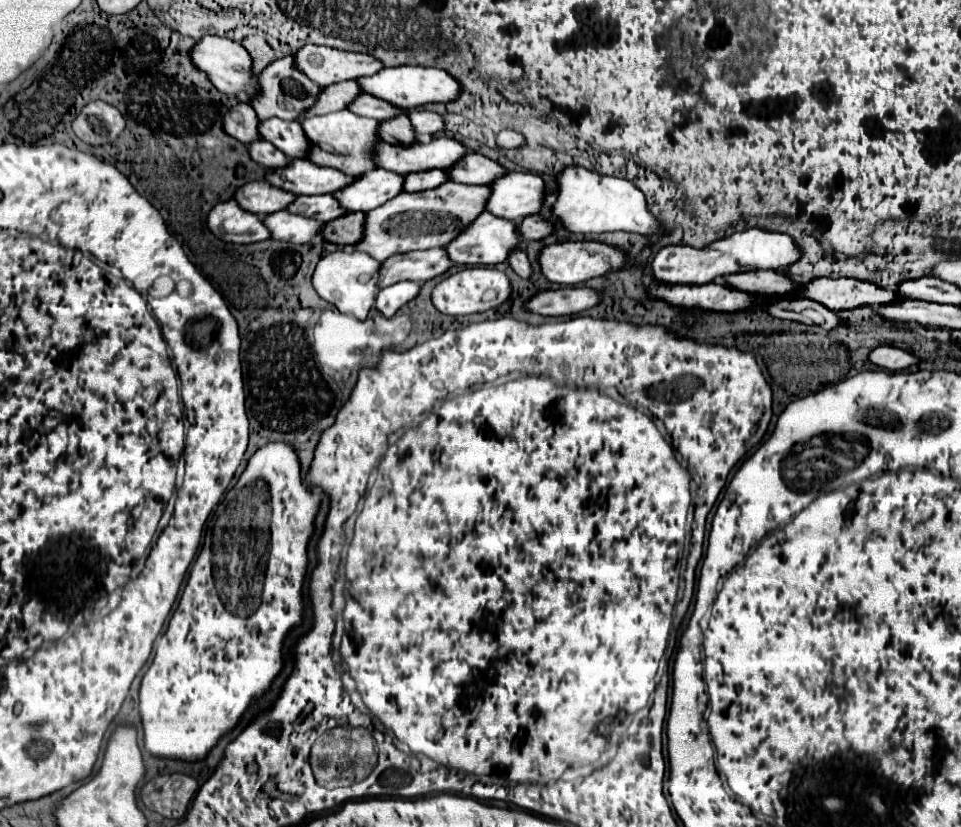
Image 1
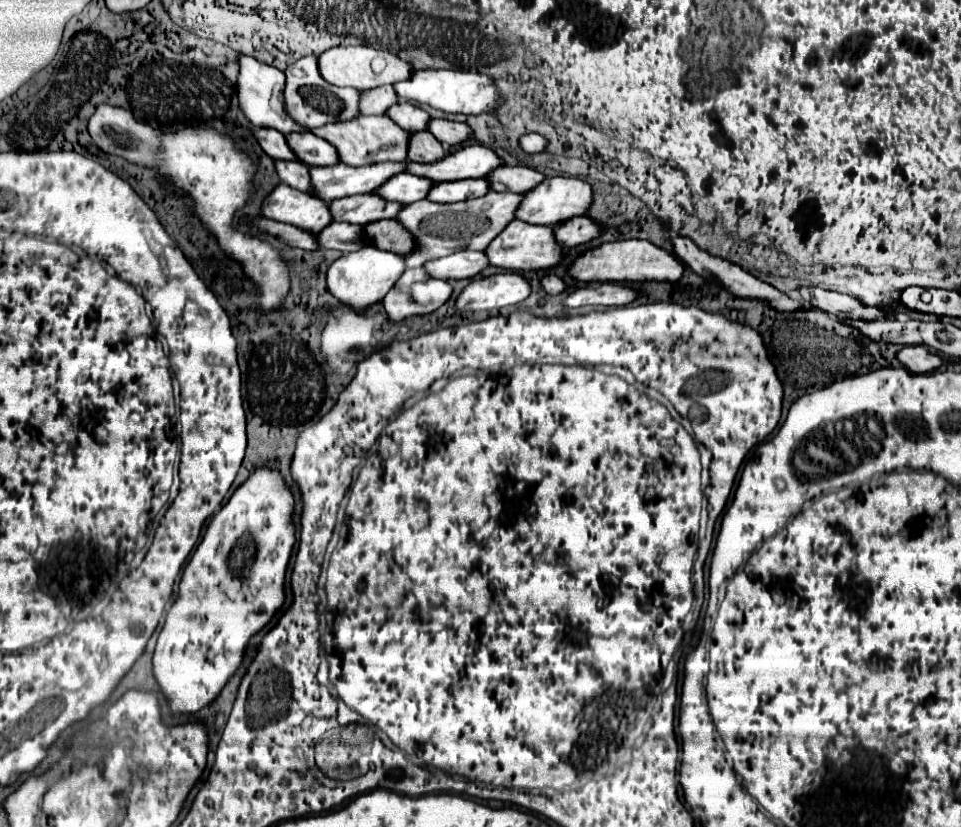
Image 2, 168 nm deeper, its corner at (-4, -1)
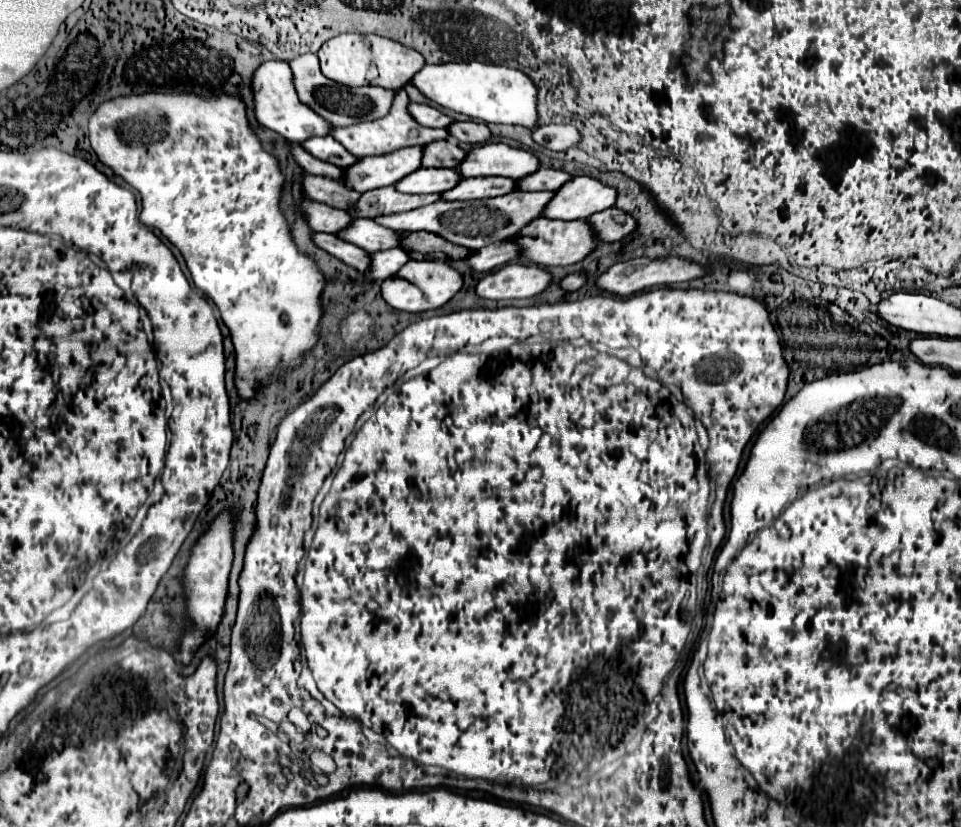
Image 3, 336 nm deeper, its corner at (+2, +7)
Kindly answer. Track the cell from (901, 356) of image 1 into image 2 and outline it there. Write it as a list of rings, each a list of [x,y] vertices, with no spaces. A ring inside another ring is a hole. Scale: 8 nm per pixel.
[[[917,345],[917,347],[901,347],[901,351],[897,353],[897,361],[911,373],[929,373],[943,363],[943,357],[931,353],[923,345]]]

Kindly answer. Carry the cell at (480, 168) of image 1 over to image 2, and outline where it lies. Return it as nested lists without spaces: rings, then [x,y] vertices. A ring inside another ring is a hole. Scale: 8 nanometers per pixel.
[[[499,165],[495,171],[489,171],[487,181],[493,191],[513,191],[513,193],[523,193],[535,187],[535,183],[541,183],[545,179],[543,173],[531,169],[531,167],[509,167],[509,165]]]

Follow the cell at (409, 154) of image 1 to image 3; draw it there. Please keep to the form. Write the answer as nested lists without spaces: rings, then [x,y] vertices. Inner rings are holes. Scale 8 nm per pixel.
[[[485,143],[477,145],[471,153],[467,153],[465,163],[461,163],[459,171],[465,177],[509,177],[523,179],[535,171],[539,171],[541,161],[525,149],[515,149],[505,143]]]

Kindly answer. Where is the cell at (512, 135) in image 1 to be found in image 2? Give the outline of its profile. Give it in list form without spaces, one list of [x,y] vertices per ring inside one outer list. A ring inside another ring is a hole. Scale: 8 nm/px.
[[[527,133],[519,139],[519,145],[525,153],[539,153],[539,151],[545,151],[545,137],[541,137],[539,133]]]

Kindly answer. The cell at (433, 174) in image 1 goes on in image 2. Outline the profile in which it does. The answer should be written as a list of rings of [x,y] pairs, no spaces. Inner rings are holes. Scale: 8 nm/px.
[[[457,179],[457,181],[443,181],[443,183],[433,183],[429,189],[427,199],[435,203],[455,203],[471,197],[485,195],[489,191],[487,179]]]

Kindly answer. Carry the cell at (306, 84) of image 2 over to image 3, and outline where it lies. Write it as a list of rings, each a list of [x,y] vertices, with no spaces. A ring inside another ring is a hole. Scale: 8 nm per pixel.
[[[313,53],[301,55],[297,59],[293,59],[291,63],[291,71],[293,71],[293,81],[295,81],[295,89],[297,95],[303,103],[307,103],[309,107],[315,107],[315,111],[325,117],[331,119],[333,125],[337,127],[349,127],[349,125],[357,125],[363,121],[375,121],[381,119],[389,113],[393,99],[395,99],[395,91],[387,91],[381,87],[345,87],[341,83],[333,83],[331,79],[327,79],[321,69],[319,69],[319,59]]]

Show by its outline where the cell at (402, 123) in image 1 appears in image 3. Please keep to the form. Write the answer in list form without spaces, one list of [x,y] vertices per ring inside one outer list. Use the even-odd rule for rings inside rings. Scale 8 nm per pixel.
[[[453,141],[429,143],[423,149],[423,167],[457,169],[463,159],[465,159],[465,151]]]

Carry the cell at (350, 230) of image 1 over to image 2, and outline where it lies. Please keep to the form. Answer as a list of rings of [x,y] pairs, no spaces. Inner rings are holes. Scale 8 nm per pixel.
[[[393,219],[363,225],[363,243],[397,255],[405,255],[413,247],[411,233]]]

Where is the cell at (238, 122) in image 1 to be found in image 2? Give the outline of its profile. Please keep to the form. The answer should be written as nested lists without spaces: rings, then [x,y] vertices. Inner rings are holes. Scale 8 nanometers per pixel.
[[[259,127],[259,129],[253,129],[253,135],[259,141],[261,149],[269,157],[273,157],[273,159],[287,159],[287,161],[293,161],[295,159],[293,151],[289,149],[285,137],[279,131],[275,131],[271,127]]]

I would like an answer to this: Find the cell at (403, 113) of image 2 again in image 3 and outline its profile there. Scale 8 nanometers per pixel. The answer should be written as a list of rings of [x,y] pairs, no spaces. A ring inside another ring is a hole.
[[[411,103],[411,105],[409,105],[409,111],[411,111],[411,115],[417,119],[417,123],[421,123],[421,125],[425,125],[425,127],[443,127],[443,129],[447,129],[447,127],[453,123],[451,117],[443,115],[441,111],[437,111],[437,109],[431,107],[431,105]]]

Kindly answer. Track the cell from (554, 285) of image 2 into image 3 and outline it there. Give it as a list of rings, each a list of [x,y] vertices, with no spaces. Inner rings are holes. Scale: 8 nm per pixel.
[[[573,273],[561,281],[561,287],[565,291],[577,291],[583,287],[583,283],[587,283],[587,273]]]

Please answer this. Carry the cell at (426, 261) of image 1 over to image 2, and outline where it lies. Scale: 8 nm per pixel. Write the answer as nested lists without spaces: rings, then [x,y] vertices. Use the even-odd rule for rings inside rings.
[[[455,251],[453,255],[425,263],[425,271],[433,279],[469,279],[487,267],[487,257],[479,251]]]

